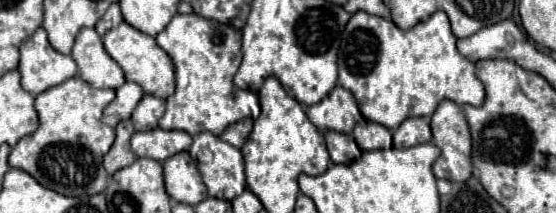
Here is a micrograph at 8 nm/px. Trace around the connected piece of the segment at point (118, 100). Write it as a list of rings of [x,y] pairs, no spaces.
[[[125,81],[117,89],[117,97],[105,107],[103,123],[107,123],[109,127],[115,127],[119,121],[131,119],[131,113],[137,107],[137,103],[141,101],[141,97],[143,97],[143,89],[137,83]]]

